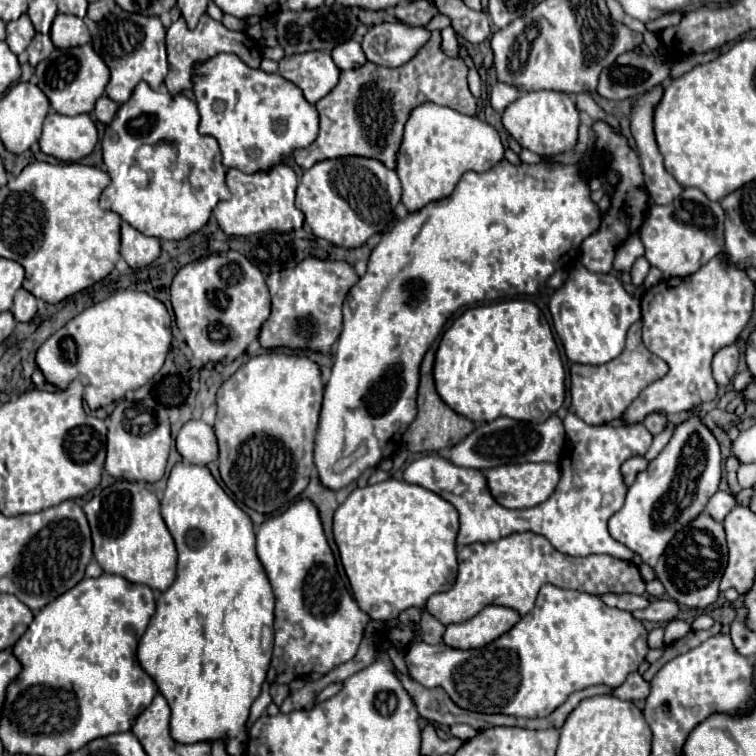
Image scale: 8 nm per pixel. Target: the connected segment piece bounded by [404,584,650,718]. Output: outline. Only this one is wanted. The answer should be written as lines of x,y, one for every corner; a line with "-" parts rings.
546,584
540,588
532,612
522,616
512,630
488,646
476,650
452,650
444,642
432,646
422,640
414,640
404,654
404,662
408,666
410,678
426,688
442,686
460,708
484,714
544,718
576,690
584,690
596,684
606,684
612,688
620,686
630,672
638,670
648,650
648,630
630,612
610,608
592,594

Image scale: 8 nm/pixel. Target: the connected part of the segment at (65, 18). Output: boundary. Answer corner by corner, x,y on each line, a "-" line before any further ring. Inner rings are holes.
58,14
52,22
50,30
52,42
56,48
72,48
72,46
82,46
90,40
86,24
70,14

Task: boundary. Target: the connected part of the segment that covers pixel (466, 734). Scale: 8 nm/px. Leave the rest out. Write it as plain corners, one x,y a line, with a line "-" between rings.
456,724
456,726
450,726
450,734
460,738
462,742
466,742
476,734
476,730
472,726
468,726
468,724

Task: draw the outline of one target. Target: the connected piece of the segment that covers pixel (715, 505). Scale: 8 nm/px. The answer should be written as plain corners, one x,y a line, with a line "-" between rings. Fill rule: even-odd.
718,490
718,492
708,500
706,512
708,512
714,520
722,522
722,520
726,518
726,514
734,508
734,504
736,504
736,500
734,500
728,492
720,492
720,490

